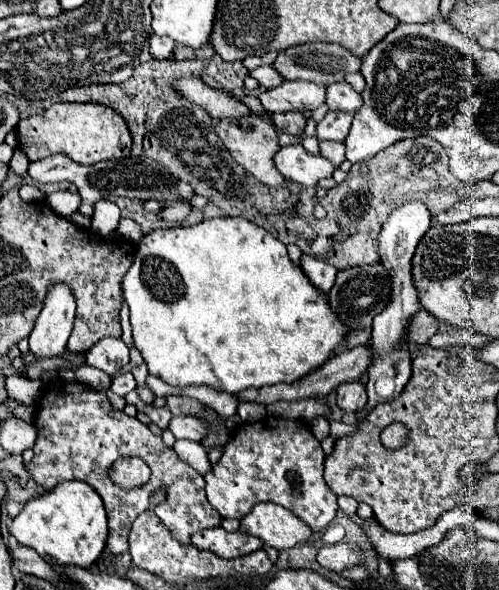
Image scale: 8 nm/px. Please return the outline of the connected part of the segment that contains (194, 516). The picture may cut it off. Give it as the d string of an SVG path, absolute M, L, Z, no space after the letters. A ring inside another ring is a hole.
M60 377L50 379L42 385L42 395L36 405L36 443L34 457L26 465L30 477L40 483L46 491L60 481L86 481L92 485L104 501L108 513L108 541L110 553L118 555L128 551L128 536L134 519L150 509L150 495L158 487L168 489L164 503L154 507L154 513L164 521L172 535L182 543L190 545L190 535L198 529L220 525L222 517L212 509L204 493L204 477L198 475L190 465L178 459L174 449L168 449L160 437L156 437L136 417L128 417L124 411L116 411L106 393L96 391L78 381L62 381ZM122 457L140 457L152 469L152 477L146 485L136 489L120 489L108 477L108 469Z

